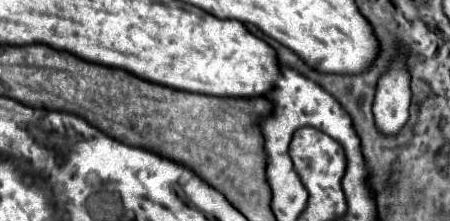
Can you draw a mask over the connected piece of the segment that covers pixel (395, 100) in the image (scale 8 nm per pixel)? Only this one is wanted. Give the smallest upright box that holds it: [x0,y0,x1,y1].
[374,62,410,136]

